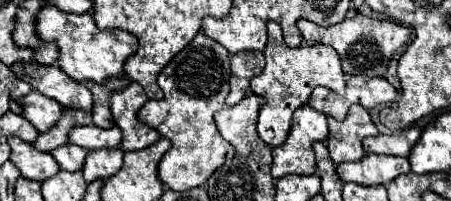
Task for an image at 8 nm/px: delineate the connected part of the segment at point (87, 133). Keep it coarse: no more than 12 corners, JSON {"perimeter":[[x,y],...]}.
{"perimeter":[[78,126],[70,144],[98,150],[118,148],[118,126]]}

